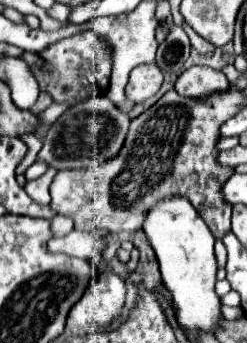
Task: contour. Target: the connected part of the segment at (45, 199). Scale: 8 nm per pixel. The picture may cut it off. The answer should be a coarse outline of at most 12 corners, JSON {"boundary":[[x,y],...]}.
{"boundary":[[48,169],[24,187],[36,203],[49,205],[49,187],[58,171]]}

